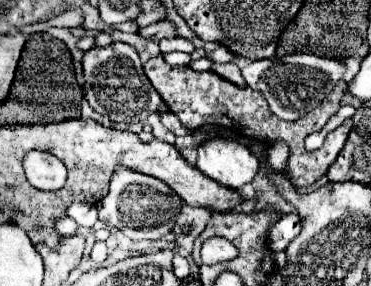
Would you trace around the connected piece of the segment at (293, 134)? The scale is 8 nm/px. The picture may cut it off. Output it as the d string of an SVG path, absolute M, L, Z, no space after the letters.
M161 56L157 58L151 58L143 64L143 70L149 78L149 82L153 84L153 88L157 88L157 92L161 94L163 102L169 106L169 110L181 120L181 124L189 130L197 128L197 126L203 126L203 124L219 124L223 128L227 128L229 132L237 134L237 136L245 136L245 138L255 138L255 140L261 140L263 144L271 144L279 138L285 138L291 146L291 154L325 154L325 162L323 162L323 170L327 170L335 158L337 158L337 152L343 148L347 136L349 136L349 130L351 130L351 120L345 120L337 130L329 132L327 138L325 138L325 144L313 152L307 152L305 148L305 138L313 132L319 132L327 120L339 110L339 102L343 98L343 89L347 90L347 83L340 81L333 92L327 95L324 100L329 100L329 110L323 106L323 108L317 108L313 114L309 116L303 116L295 122L285 122L281 118L277 118L269 106L267 106L267 100L261 96L261 92L255 92L251 88L239 88L227 80L223 80L221 76L213 74L213 72L195 72L191 70L189 66L169 66L167 62L163 62Z

